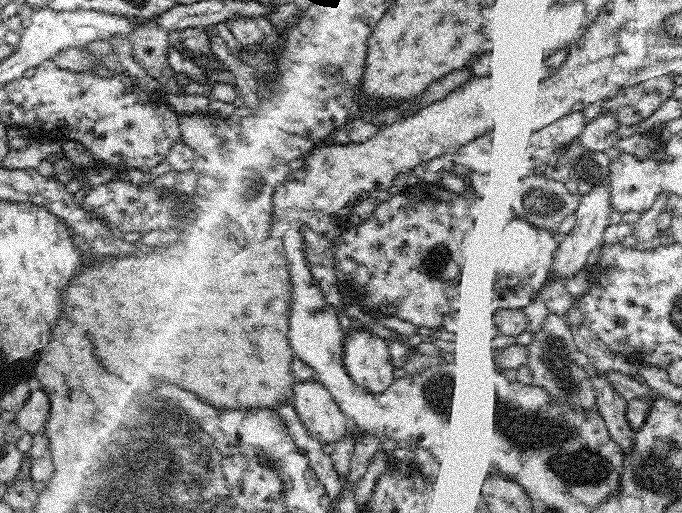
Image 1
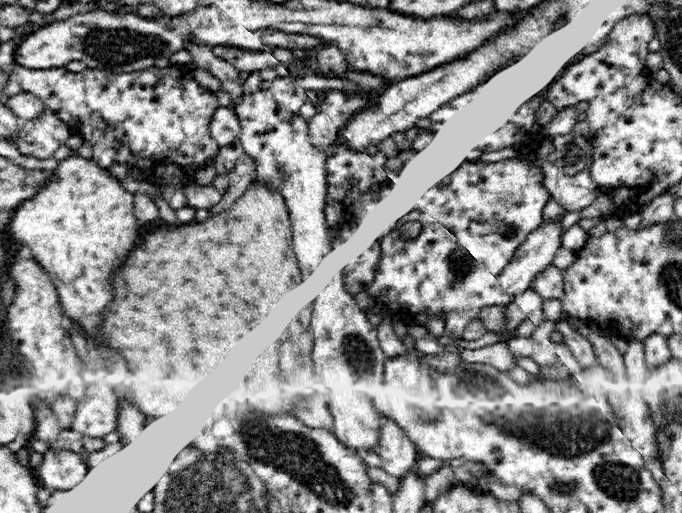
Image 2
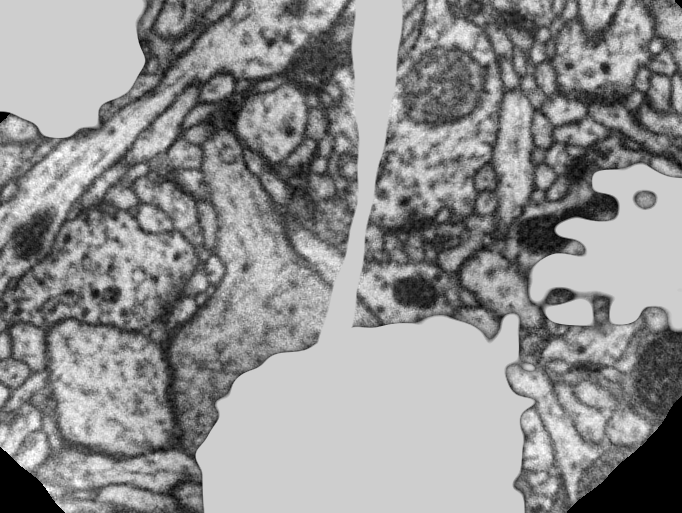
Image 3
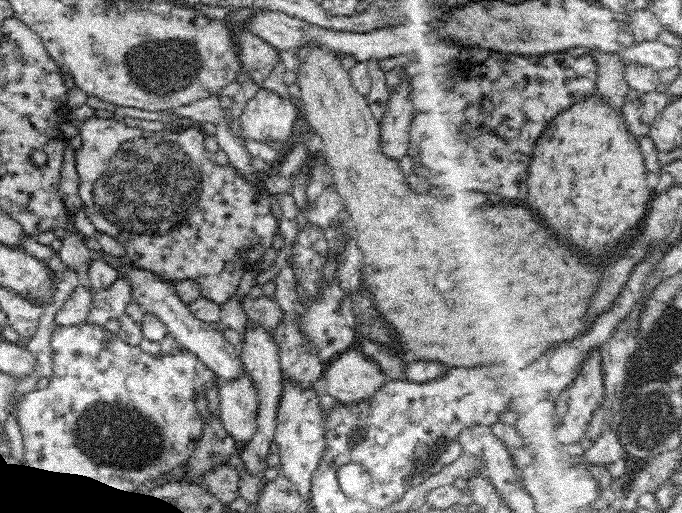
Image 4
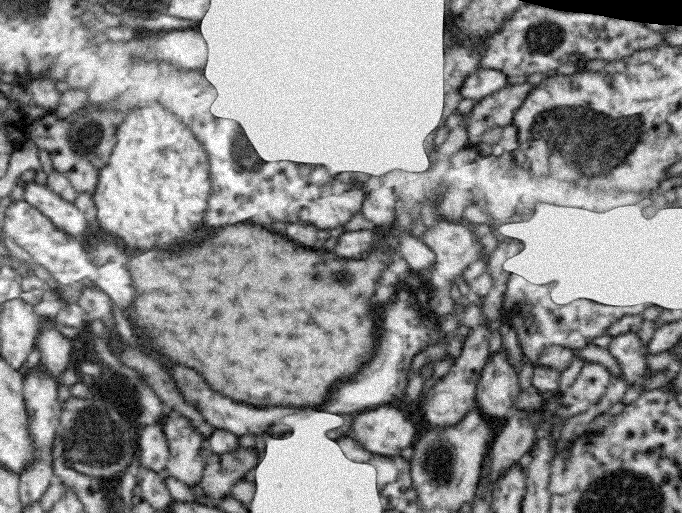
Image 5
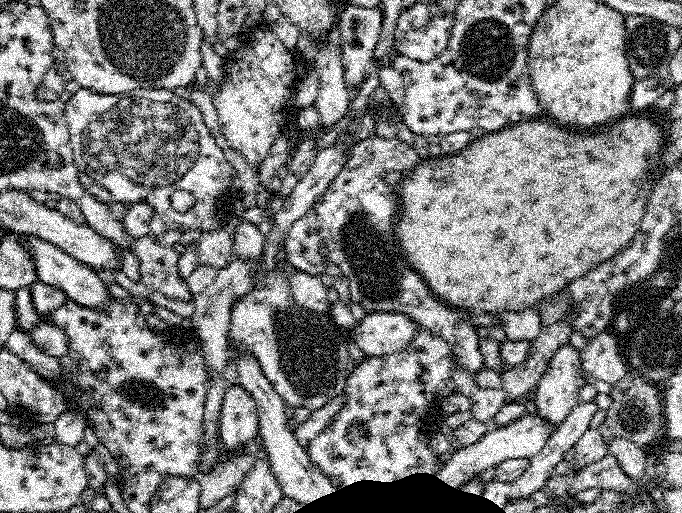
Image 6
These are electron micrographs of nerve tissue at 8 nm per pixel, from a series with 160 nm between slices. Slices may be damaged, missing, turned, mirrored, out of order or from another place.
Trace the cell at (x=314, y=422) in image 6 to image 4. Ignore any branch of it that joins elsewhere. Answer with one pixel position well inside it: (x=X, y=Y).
(x=278, y=498)

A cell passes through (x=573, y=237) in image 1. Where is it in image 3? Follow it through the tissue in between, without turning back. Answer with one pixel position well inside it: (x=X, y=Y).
(x=512, y=158)

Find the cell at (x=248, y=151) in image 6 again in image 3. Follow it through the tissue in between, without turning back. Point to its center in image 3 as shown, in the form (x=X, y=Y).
(x=270, y=124)

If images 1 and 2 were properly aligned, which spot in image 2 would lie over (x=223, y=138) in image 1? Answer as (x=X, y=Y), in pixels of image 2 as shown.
(x=255, y=105)

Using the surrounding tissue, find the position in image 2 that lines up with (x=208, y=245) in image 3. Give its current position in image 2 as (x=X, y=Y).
(x=245, y=177)

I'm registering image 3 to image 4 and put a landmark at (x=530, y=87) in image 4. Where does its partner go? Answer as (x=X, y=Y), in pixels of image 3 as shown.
(x=71, y=266)

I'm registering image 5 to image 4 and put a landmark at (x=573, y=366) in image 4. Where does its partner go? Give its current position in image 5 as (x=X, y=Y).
(x=175, y=388)

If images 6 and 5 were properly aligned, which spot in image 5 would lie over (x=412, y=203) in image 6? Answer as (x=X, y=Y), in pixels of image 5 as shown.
(x=351, y=303)

